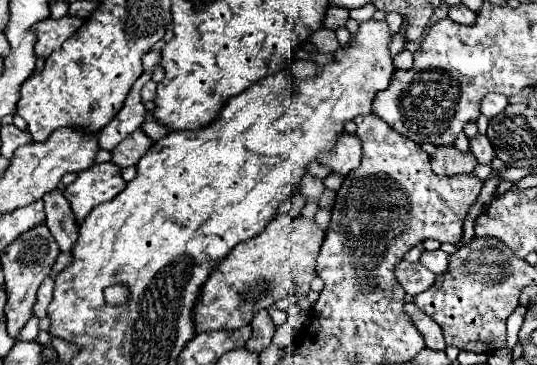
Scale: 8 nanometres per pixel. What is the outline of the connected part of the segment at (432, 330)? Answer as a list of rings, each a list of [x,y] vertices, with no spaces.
[[[406,303],[404,311],[412,319],[412,323],[416,325],[416,329],[422,333],[422,337],[426,341],[426,347],[430,347],[430,349],[446,349],[444,335],[440,331],[440,327],[428,315],[424,315],[424,311],[416,309],[414,303]]]

